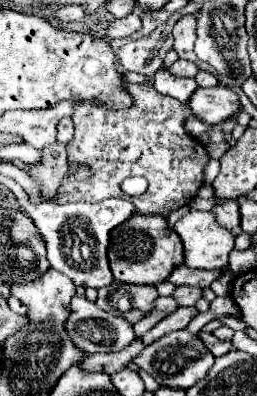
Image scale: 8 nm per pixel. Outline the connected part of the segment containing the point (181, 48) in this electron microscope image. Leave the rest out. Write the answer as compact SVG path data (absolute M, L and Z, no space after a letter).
M182 16L174 26L174 50L180 58L194 62L200 69L208 70L216 77L216 72L206 63L198 59L194 54L194 42L196 42L196 16Z

